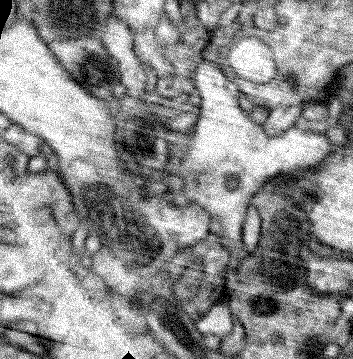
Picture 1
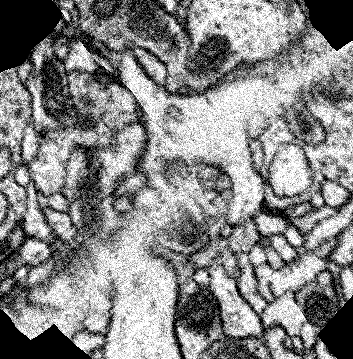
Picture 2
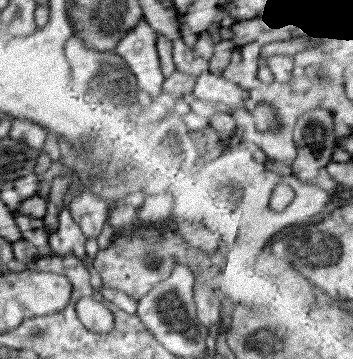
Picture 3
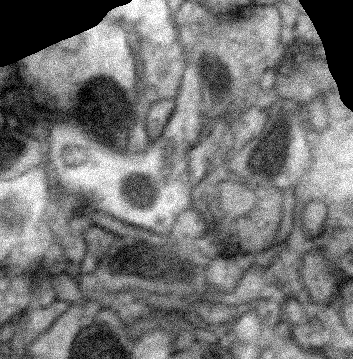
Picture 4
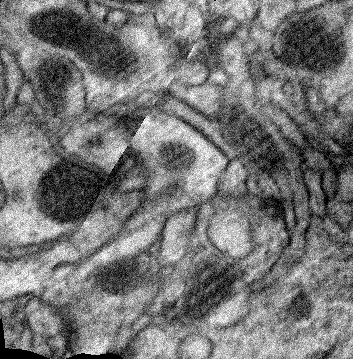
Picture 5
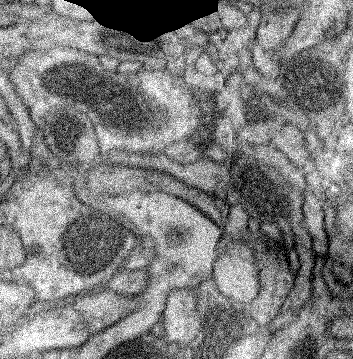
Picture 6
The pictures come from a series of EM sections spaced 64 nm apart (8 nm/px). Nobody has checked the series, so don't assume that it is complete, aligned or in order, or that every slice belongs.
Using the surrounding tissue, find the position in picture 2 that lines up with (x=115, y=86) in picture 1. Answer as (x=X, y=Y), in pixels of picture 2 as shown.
(x=202, y=281)

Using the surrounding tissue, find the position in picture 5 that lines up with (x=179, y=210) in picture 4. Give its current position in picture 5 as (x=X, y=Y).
(x=213, y=182)

